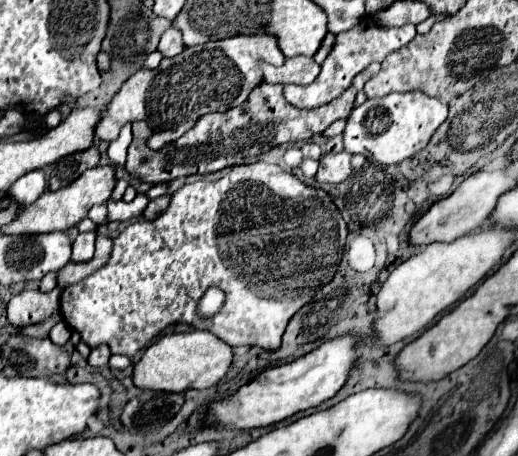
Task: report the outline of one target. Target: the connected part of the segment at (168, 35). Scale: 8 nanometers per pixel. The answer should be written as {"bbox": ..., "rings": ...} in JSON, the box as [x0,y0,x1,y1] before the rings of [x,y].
{"bbox":[158,28,184,58],"rings":[[[170,28],[162,34],[162,40],[160,40],[160,46],[158,46],[160,54],[164,58],[174,58],[178,56],[182,50],[184,50],[184,44],[182,44],[182,34],[176,30],[176,28]]]}

